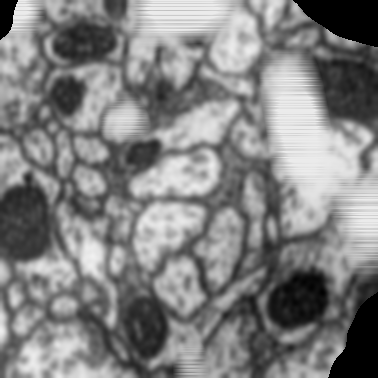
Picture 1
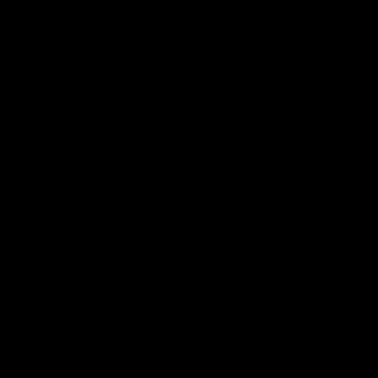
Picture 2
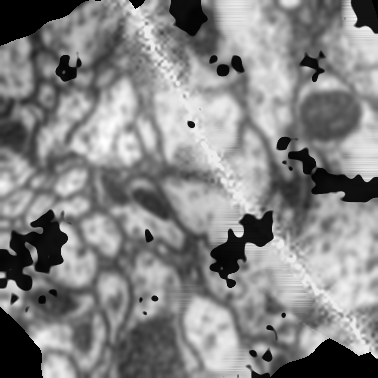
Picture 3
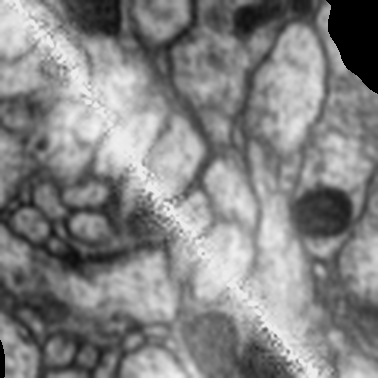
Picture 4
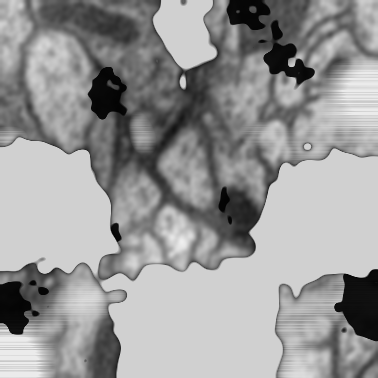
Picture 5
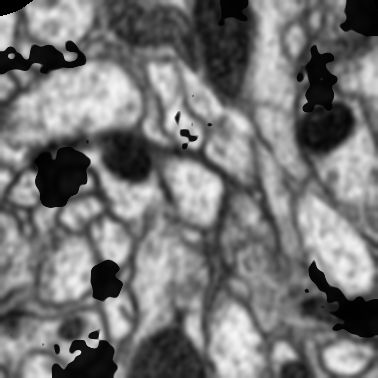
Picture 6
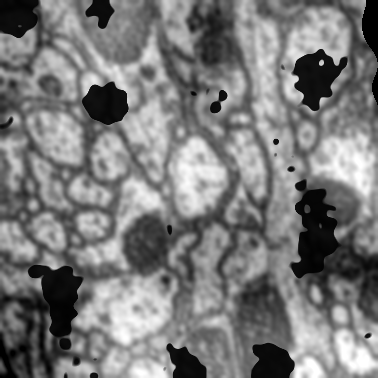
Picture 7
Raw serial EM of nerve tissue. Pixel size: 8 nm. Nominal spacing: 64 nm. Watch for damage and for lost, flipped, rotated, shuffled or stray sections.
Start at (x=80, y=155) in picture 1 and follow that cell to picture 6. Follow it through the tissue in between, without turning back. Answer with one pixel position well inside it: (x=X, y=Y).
(x=75, y=215)

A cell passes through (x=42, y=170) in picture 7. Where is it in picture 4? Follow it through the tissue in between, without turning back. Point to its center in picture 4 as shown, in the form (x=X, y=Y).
(x=45, y=195)

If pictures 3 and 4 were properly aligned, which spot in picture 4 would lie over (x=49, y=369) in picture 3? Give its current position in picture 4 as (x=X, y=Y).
(x=1, y=48)

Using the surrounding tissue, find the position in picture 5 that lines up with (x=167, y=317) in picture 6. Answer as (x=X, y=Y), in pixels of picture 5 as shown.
(x=251, y=58)

